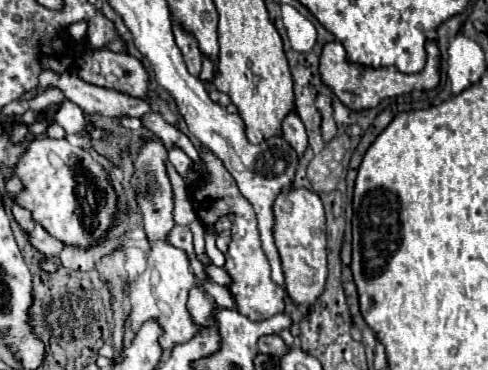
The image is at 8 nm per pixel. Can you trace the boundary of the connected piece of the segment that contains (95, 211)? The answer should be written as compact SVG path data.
M38 136L20 156L16 176L24 184L24 192L16 196L16 202L28 208L34 220L60 242L88 248L112 226L116 194L108 182L106 170L84 148L72 146L66 140Z

